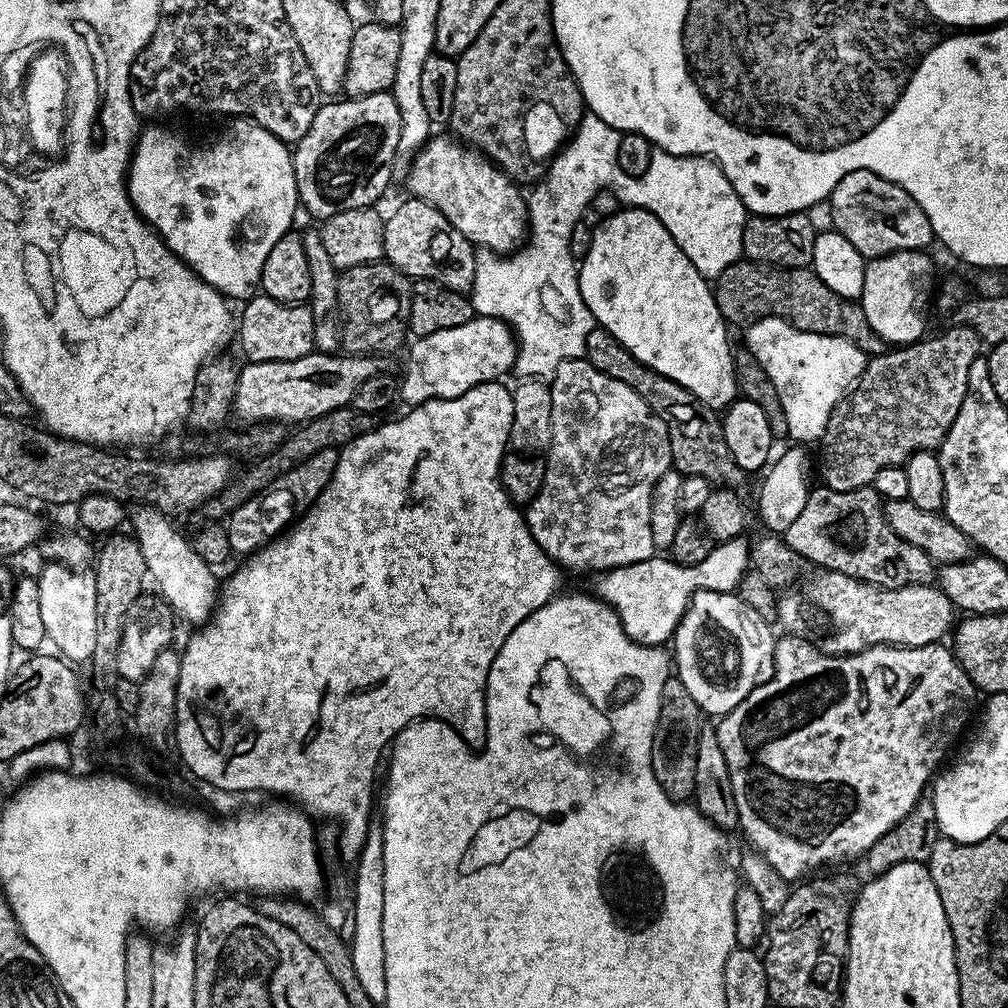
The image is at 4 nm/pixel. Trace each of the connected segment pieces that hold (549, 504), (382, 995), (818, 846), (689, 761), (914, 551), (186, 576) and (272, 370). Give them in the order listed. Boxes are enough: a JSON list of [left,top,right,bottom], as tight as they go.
[[524,358,672,574],[350,822,386,1006],[715,634,974,882],[652,674,702,802],[782,486,934,588],[130,506,218,626],[232,350,381,426]]

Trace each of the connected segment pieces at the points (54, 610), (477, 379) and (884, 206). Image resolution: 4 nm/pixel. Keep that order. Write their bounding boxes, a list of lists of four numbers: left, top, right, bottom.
[[37,562,98,661],[398,315,518,406],[830,170,933,258]]

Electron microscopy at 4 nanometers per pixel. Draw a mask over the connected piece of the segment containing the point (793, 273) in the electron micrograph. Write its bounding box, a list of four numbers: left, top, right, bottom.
[714,262,885,357]

